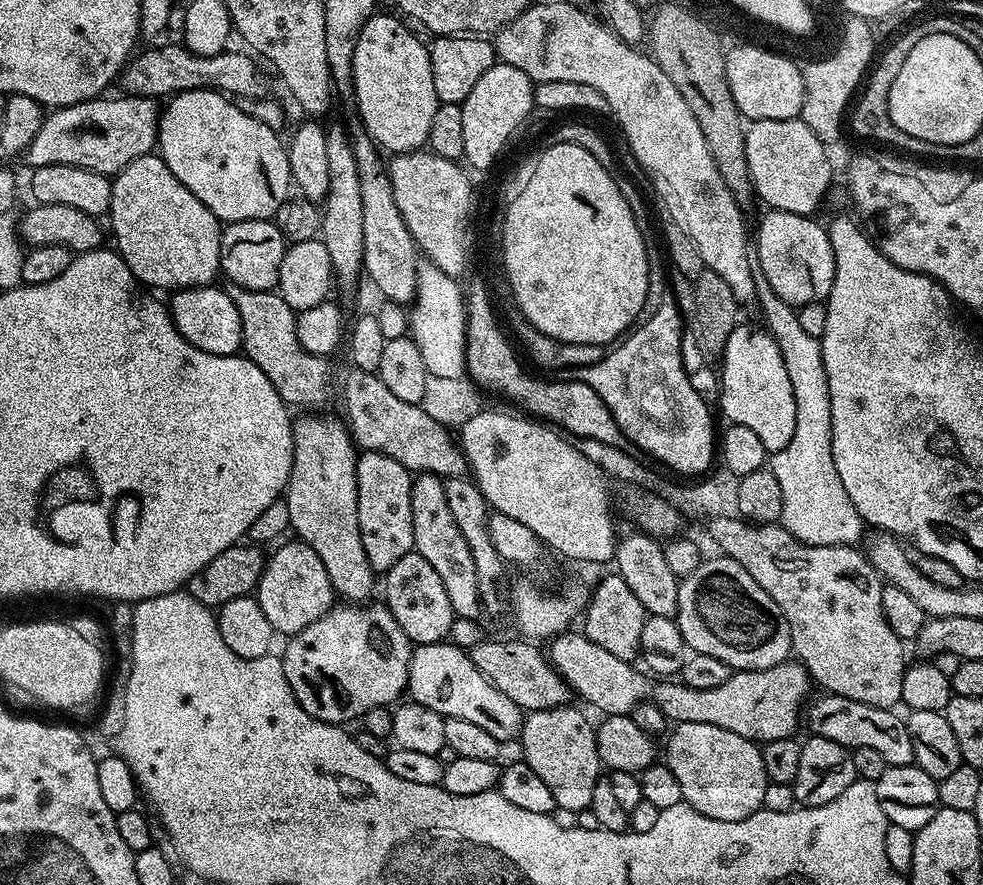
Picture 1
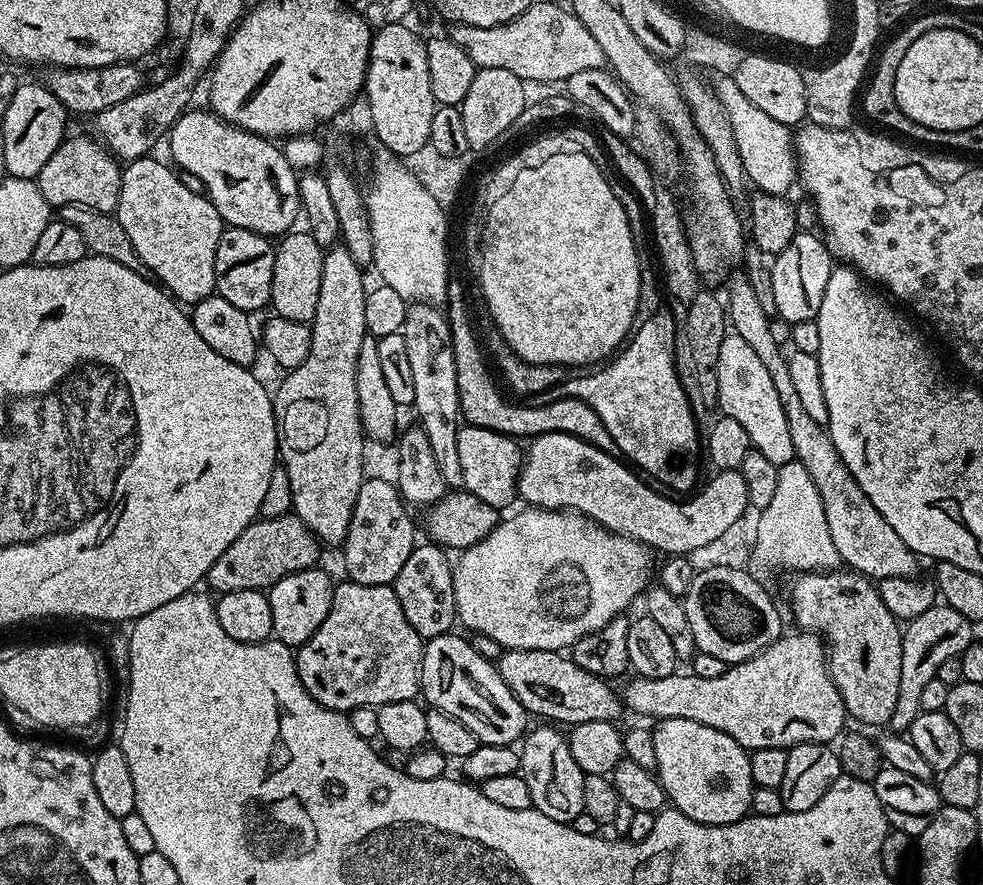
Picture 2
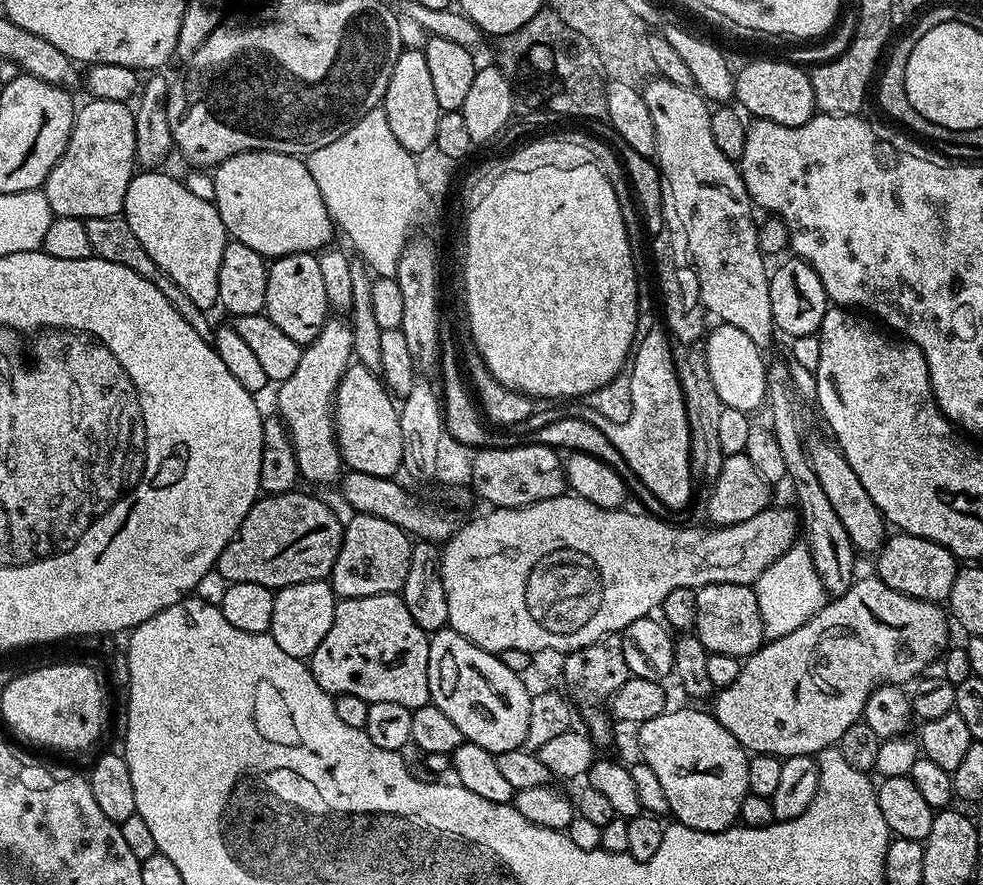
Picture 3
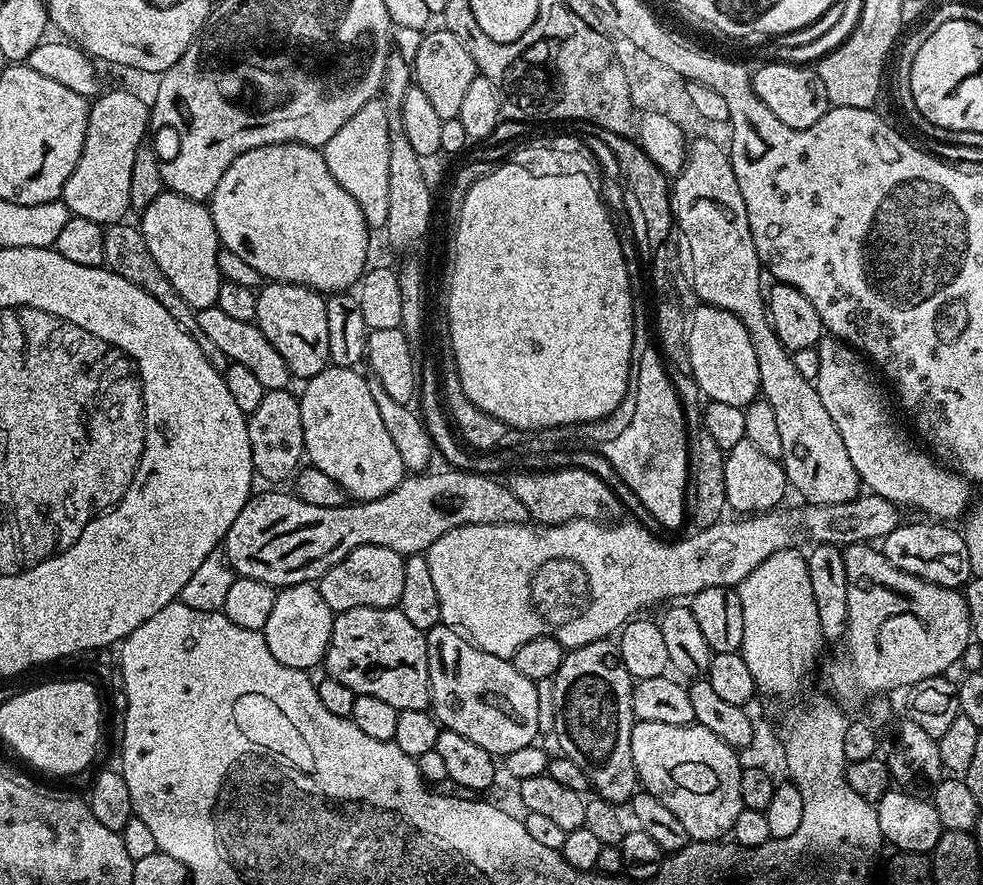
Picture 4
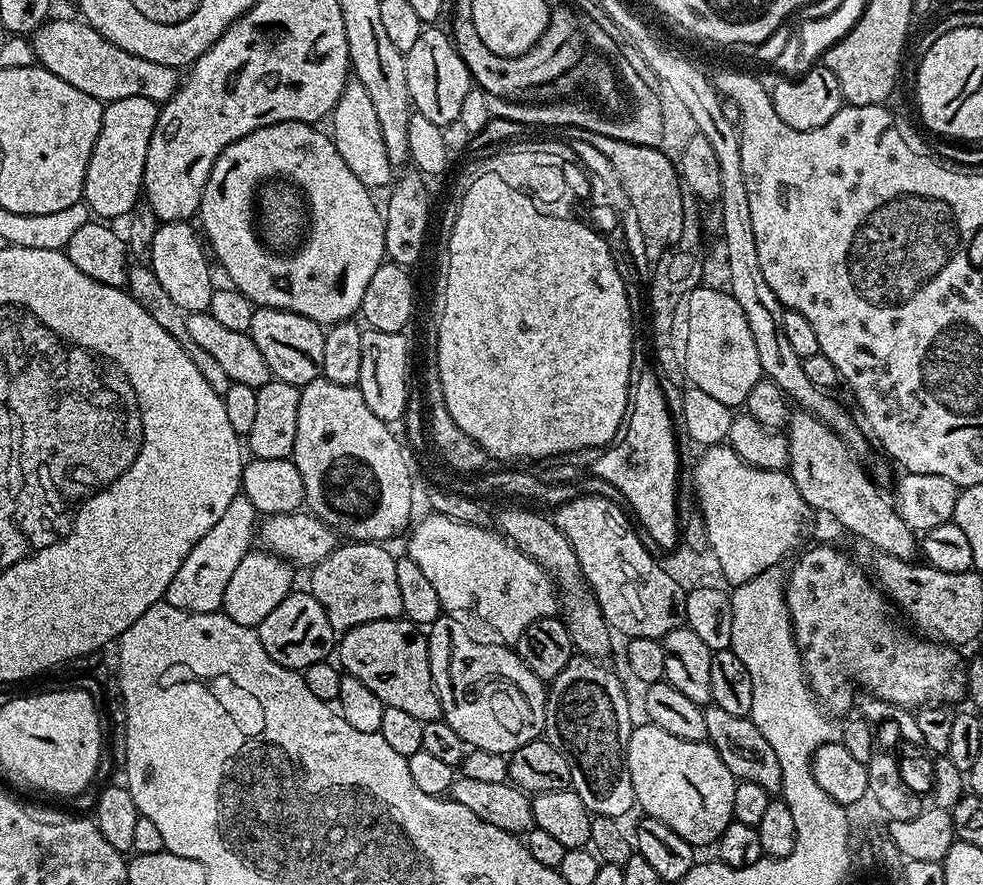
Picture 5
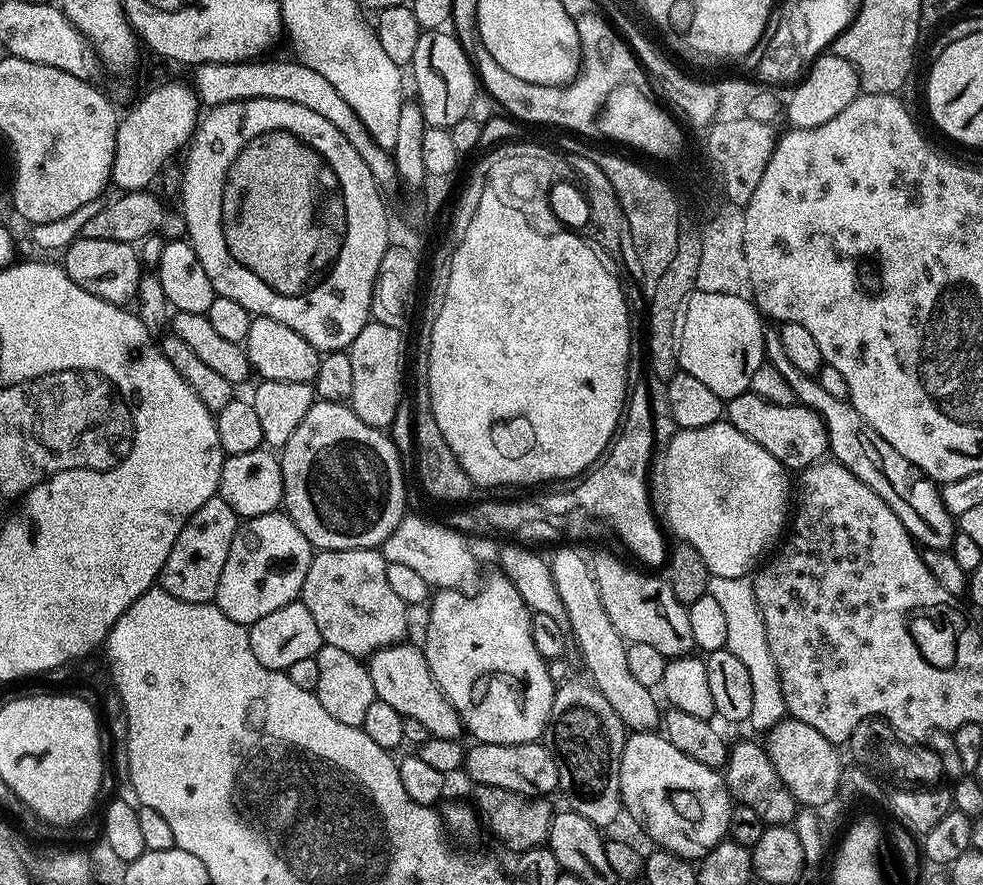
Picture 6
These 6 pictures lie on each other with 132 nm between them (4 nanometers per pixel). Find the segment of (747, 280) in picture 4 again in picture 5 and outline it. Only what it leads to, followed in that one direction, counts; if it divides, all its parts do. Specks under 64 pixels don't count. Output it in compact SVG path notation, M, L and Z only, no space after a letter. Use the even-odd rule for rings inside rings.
M796 410L789 415L786 429L788 437L788 466L787 473L792 477L794 486L798 486L798 494L817 513L825 512L828 516L833 516L842 527L848 532L853 532L860 540L865 540L868 544L873 544L877 553L902 558L912 562L918 556L918 536L911 528L902 522L902 518L896 513L893 501L888 500L880 493L880 488L864 473L864 468L859 464L857 453L848 447L838 434L830 426L823 424L817 416L811 412Z

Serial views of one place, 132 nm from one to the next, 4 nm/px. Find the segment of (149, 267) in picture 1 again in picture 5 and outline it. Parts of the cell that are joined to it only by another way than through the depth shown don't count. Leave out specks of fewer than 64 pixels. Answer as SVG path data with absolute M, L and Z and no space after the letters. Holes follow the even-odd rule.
M182 220L169 224L161 223L154 234L150 266L158 282L162 282L166 294L170 294L170 299L177 306L182 306L184 312L207 312L214 287L212 272L208 269L210 256L202 243L201 233L195 227L192 229L192 226Z

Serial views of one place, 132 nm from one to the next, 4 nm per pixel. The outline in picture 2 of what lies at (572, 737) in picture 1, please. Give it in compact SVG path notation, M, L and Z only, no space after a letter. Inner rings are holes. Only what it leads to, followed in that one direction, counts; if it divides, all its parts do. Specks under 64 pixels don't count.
M544 727L548 728L536 728L533 732L531 729L523 737L524 748L520 752L519 771L526 786L530 786L532 807L546 814L546 818L554 818L554 822L571 824L574 818L578 818L578 814L584 812L582 786L585 774L578 762L574 762L574 754L570 754L567 735L559 727Z

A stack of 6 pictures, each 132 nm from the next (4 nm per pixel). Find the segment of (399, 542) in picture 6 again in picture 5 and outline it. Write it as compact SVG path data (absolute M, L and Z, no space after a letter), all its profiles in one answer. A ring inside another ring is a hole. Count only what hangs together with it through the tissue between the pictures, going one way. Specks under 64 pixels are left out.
M430 515L414 524L411 532L406 555L422 569L422 574L426 574L426 579L434 586L440 607L445 613L472 611L494 631L501 632L505 636L503 639L508 642L515 641L522 630L526 630L526 626L530 626L530 622L534 622L539 616L557 615L558 592L551 575L538 562L534 562L515 544L505 539L499 531L470 526L466 522L454 522L454 518Z

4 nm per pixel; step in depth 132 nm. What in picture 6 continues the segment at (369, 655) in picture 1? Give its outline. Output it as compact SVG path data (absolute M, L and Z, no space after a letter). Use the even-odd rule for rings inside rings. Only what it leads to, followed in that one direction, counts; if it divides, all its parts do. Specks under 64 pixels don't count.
M401 642L379 648L377 652L367 657L368 673L370 682L374 682L376 699L394 706L394 710L398 710L400 716L422 722L429 736L460 740L462 725L459 714L446 698L444 691L436 684L435 678L432 677L432 671L423 651L417 645L415 648L414 645L408 643Z

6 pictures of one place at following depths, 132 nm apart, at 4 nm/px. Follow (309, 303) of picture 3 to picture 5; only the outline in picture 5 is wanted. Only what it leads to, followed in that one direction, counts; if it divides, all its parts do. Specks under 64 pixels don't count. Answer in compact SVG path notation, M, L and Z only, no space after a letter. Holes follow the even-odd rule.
M257 307L248 335L254 346L258 346L262 358L266 358L266 366L270 366L275 379L303 386L321 378L325 329L318 322L281 308Z

